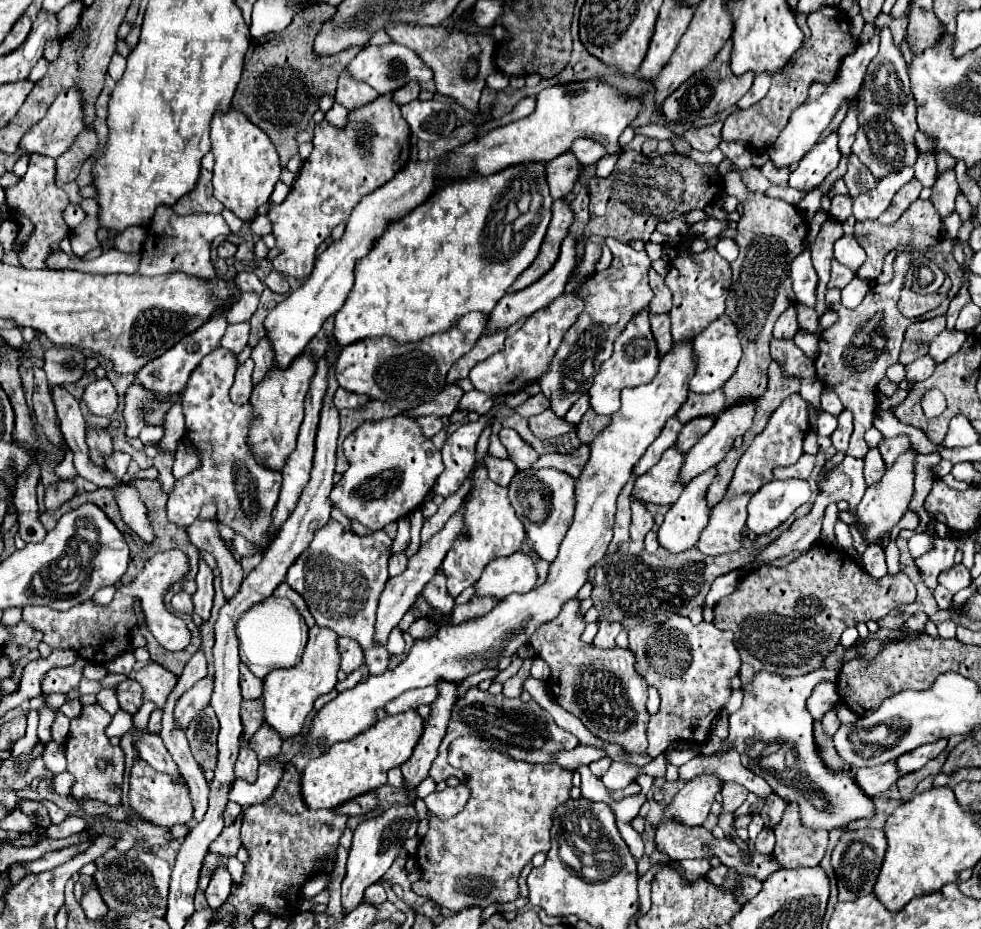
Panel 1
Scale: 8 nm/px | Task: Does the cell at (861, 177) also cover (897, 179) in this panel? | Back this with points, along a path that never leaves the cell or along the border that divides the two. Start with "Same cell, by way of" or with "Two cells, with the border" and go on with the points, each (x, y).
Two cells, with the border (853, 198), (858, 197), (858, 195), (861, 195), (866, 191), (871, 191), (876, 186), (877, 180)

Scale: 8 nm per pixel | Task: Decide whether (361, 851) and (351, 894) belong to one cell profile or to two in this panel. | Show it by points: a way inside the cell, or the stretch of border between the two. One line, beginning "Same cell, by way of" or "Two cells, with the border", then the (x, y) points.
Same cell, by way of (369, 864)

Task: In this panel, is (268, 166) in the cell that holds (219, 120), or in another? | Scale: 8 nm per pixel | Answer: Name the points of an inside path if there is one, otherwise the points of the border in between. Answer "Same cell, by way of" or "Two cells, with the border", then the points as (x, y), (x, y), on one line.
Same cell, by way of (228, 148)

